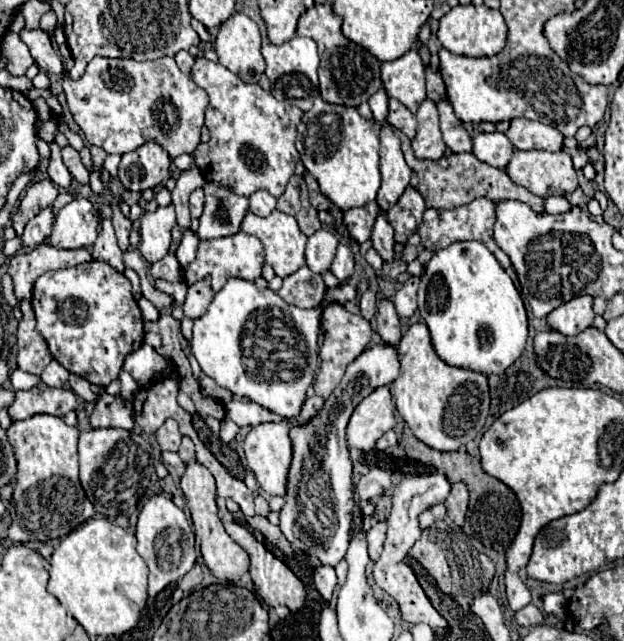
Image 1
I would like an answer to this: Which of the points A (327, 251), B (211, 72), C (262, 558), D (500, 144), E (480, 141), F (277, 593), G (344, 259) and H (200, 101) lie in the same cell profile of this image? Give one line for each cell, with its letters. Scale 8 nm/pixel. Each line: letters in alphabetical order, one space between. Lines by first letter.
A
B
C F
D E
G
H

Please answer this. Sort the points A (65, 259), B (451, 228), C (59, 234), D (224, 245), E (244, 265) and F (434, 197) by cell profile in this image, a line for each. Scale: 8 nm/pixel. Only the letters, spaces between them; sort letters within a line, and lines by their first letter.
A
B
C
D E
F

